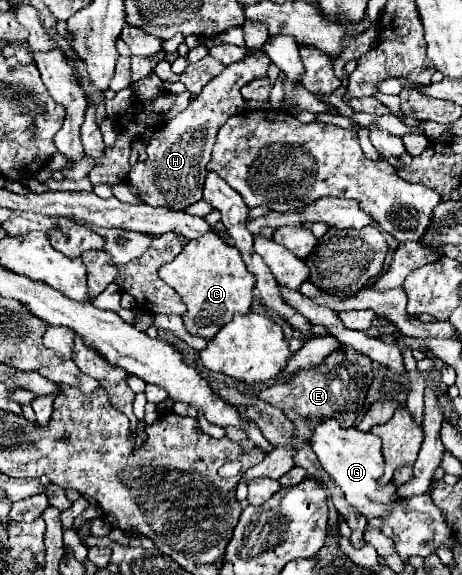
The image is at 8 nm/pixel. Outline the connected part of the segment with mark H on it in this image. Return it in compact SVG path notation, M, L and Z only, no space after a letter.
M254 50L252 56L246 56L244 60L226 66L222 74L218 74L204 86L200 96L190 102L184 112L180 112L176 118L168 120L154 132L146 148L148 158L144 162L134 164L128 172L128 184L138 190L138 198L144 204L154 208L160 206L172 210L186 210L194 202L202 200L206 164L210 162L210 152L216 134L220 126L228 120L228 116L244 110L244 98L240 96L240 88L250 80L266 76L268 66L270 60L268 56L264 56L264 50Z

